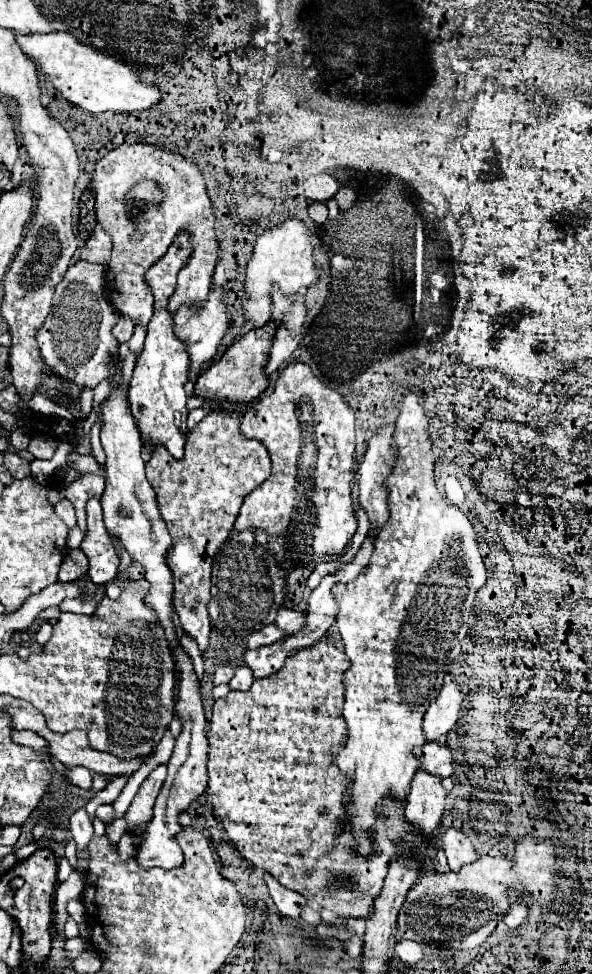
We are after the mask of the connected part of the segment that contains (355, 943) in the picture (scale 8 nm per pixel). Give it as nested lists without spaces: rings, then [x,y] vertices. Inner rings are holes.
[[[351,936],[351,938],[347,938],[345,950],[347,950],[349,956],[361,958],[361,952],[363,952],[363,938],[361,938],[361,936]]]

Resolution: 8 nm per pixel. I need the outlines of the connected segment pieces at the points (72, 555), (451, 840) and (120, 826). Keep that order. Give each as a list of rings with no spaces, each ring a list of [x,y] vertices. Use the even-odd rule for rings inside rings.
[[[69,550],[63,558],[63,564],[61,564],[61,570],[59,570],[59,582],[73,582],[77,580],[79,576],[87,574],[87,558],[81,550]]]
[[[445,828],[441,834],[441,846],[453,872],[459,872],[465,864],[477,860],[471,840],[459,828]]]
[[[125,817],[116,819],[114,822],[106,826],[106,834],[112,844],[117,844],[126,832]]]

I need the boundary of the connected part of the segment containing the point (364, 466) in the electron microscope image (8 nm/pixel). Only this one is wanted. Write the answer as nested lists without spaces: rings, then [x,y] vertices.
[[[393,424],[379,428],[377,436],[373,436],[369,440],[367,452],[357,470],[357,474],[359,474],[359,504],[369,518],[369,536],[373,536],[373,538],[377,538],[377,534],[385,528],[385,524],[389,520],[387,488],[383,488],[383,480],[385,480],[385,476],[389,476],[389,470],[393,468],[393,460],[395,460],[395,452],[391,446],[391,434],[393,434]]]

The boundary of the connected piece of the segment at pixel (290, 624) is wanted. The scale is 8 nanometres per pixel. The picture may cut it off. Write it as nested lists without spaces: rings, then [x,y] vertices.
[[[281,606],[281,608],[277,610],[275,626],[277,626],[279,630],[287,632],[287,634],[293,634],[293,632],[297,632],[297,630],[301,628],[301,620],[303,620],[301,614],[297,614],[297,612],[293,612],[293,610]]]

